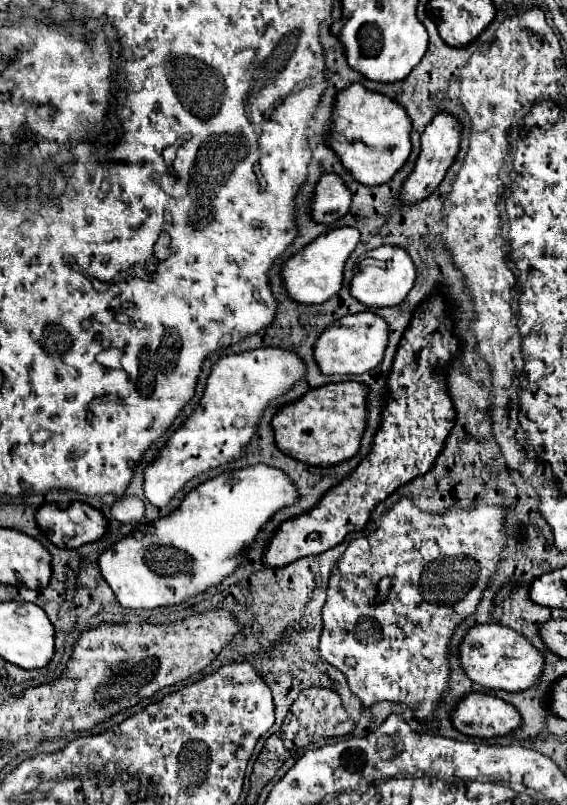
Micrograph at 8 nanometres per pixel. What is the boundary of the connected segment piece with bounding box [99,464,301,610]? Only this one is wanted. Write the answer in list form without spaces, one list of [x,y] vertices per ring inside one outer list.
[[[267,464],[247,466],[233,474],[221,474],[217,478],[207,480],[205,484],[191,490],[181,506],[151,524],[139,526],[131,536],[123,538],[115,548],[105,550],[99,556],[99,568],[111,590],[115,592],[117,602],[123,608],[161,608],[161,606],[175,606],[187,598],[199,596],[213,586],[219,586],[227,576],[231,576],[241,566],[243,552],[255,544],[257,534],[263,526],[283,508],[293,506],[301,500],[293,478],[283,472],[281,468],[273,468]]]

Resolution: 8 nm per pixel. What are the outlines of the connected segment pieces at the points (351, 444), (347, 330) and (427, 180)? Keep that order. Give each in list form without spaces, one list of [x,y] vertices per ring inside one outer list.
[[[339,382],[309,390],[301,400],[285,406],[273,418],[275,440],[285,454],[315,466],[333,466],[353,458],[361,448],[369,412],[365,410],[369,386],[361,382]]]
[[[373,312],[351,314],[329,326],[315,344],[315,358],[325,374],[363,374],[381,364],[389,342],[389,324]]]
[[[447,110],[437,112],[433,122],[425,128],[425,132],[421,136],[421,154],[417,158],[415,170],[411,172],[411,178],[407,178],[407,182],[403,184],[403,202],[419,202],[419,200],[427,198],[427,194],[431,194],[441,184],[441,180],[445,178],[449,166],[453,164],[453,160],[459,152],[461,134],[463,134],[463,124],[459,122],[457,116],[453,116]]]

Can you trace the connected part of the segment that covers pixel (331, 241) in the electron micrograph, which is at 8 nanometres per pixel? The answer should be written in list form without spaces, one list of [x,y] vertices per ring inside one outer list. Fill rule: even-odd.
[[[341,226],[333,228],[325,234],[321,234],[313,244],[303,248],[299,254],[289,258],[281,270],[283,282],[287,286],[287,292],[293,300],[303,302],[303,304],[321,304],[339,294],[343,286],[343,270],[345,262],[351,256],[351,250],[357,248],[359,244],[359,230],[351,226]]]

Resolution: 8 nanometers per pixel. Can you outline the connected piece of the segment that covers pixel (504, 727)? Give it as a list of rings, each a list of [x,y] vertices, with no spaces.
[[[469,694],[453,712],[453,726],[459,732],[477,738],[507,736],[521,724],[523,718],[519,710],[491,694]]]

